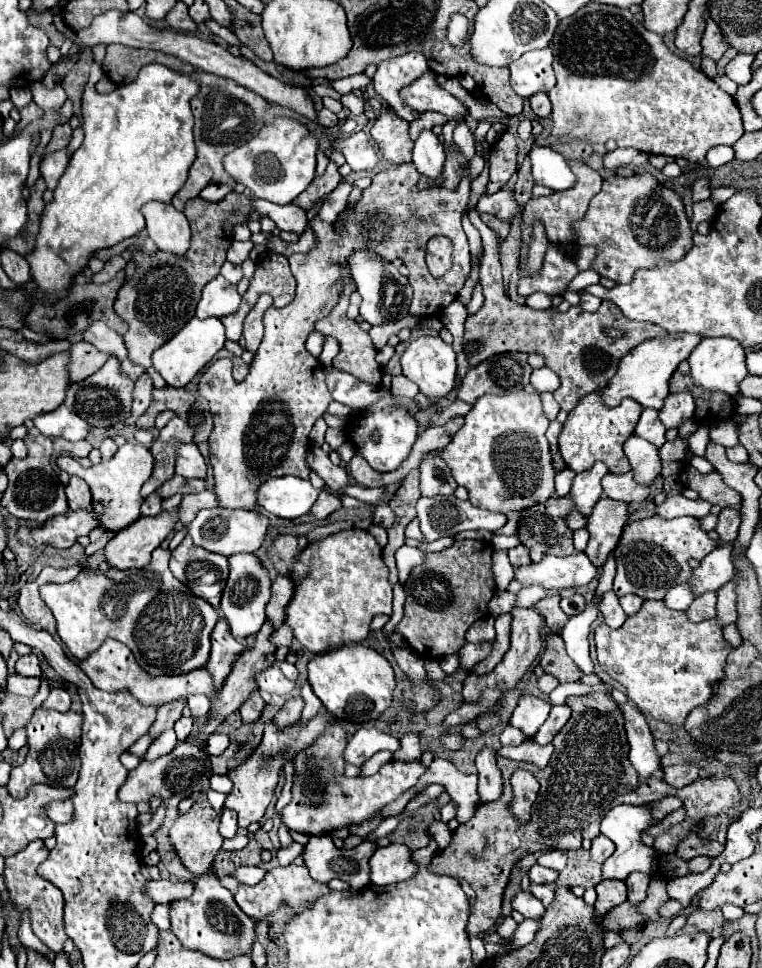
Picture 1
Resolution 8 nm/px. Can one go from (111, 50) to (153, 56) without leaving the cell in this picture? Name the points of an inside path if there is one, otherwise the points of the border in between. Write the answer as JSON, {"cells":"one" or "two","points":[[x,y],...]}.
{"cells":"one","points":[[132,58]]}

